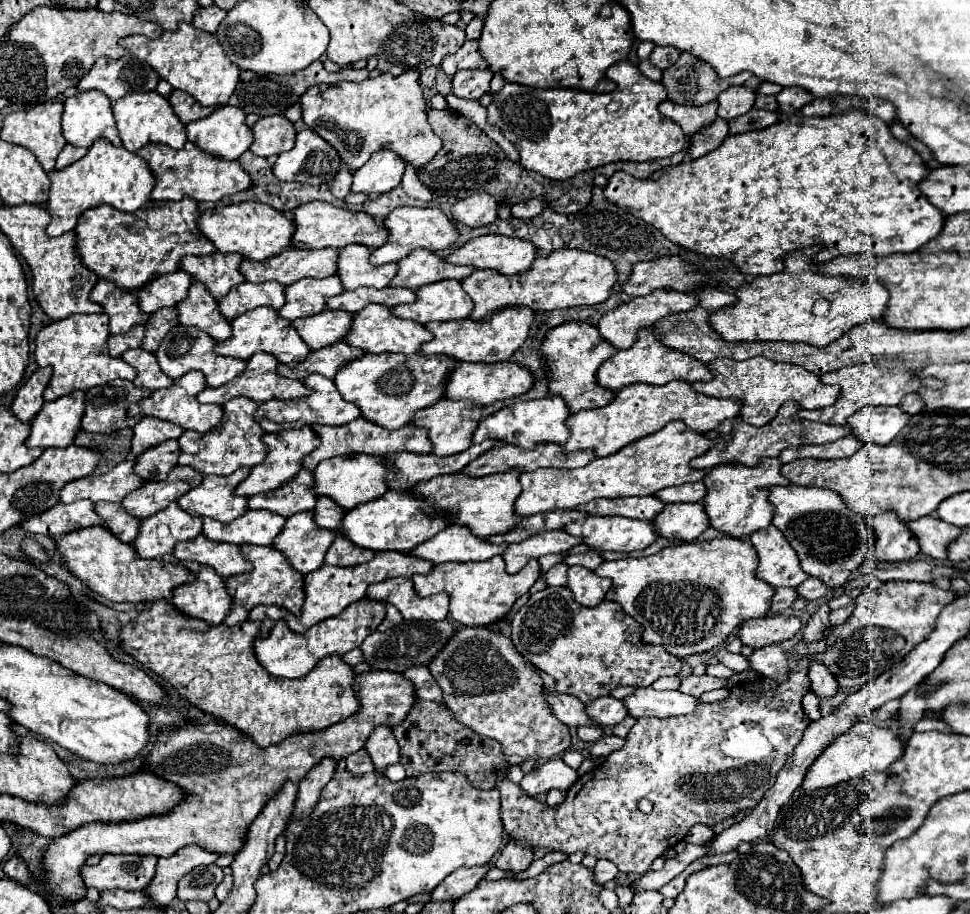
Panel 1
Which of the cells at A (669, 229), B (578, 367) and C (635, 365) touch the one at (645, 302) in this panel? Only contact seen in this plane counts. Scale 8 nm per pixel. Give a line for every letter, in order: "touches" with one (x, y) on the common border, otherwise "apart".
A: apart
B: touches (605, 339)
C: touches (637, 338)

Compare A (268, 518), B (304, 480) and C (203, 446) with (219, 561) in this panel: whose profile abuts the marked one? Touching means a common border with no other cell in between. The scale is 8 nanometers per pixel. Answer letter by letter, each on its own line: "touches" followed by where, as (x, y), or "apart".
A: touches (220, 541)
B: apart
C: apart

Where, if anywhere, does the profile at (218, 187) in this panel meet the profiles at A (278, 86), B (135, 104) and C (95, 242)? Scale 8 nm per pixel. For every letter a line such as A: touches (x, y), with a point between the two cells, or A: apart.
A: apart
B: touches (162, 144)
C: touches (177, 200)

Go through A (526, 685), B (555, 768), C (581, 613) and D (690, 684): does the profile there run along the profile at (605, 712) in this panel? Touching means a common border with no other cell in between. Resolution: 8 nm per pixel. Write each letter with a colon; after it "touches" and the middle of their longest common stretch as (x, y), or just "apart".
A: apart
B: apart
C: touches (596, 699)
D: apart

